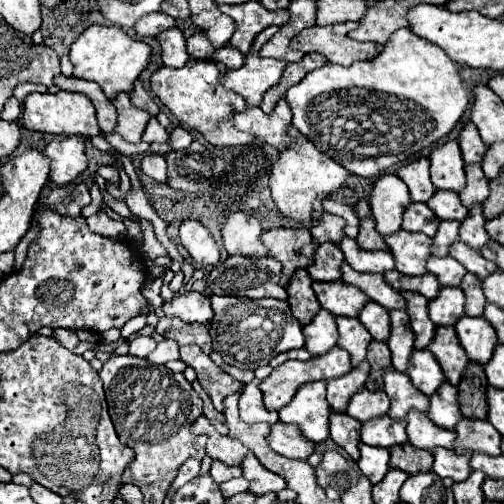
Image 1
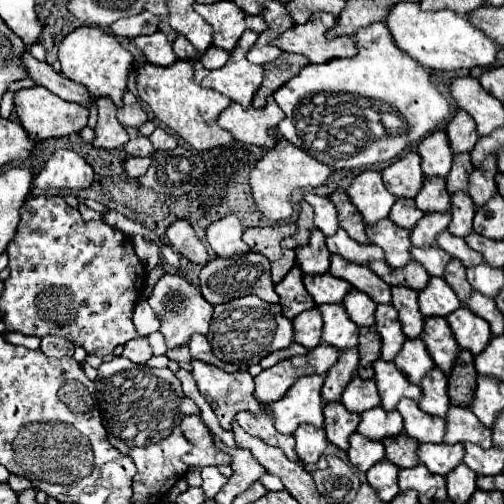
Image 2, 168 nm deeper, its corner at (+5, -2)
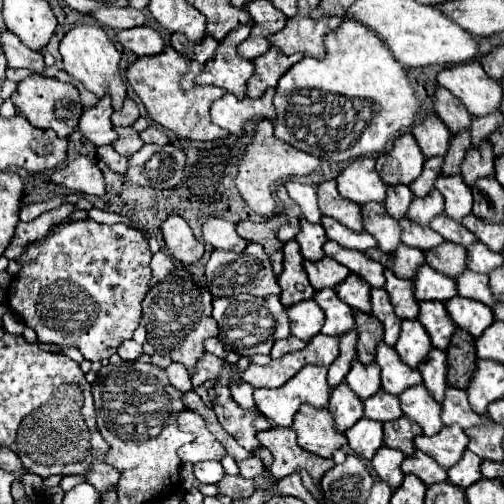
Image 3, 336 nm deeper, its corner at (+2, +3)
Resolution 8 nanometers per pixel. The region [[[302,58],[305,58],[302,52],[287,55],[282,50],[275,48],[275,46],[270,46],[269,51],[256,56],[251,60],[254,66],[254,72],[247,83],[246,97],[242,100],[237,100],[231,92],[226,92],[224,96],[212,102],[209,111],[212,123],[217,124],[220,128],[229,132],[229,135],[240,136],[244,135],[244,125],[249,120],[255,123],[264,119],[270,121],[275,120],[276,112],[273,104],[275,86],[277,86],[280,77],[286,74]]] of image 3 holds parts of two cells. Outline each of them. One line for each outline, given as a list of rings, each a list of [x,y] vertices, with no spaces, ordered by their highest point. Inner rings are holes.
[[[270,46],[269,51],[256,56],[251,60],[254,72],[247,83],[248,97],[259,98],[265,94],[266,89],[277,86],[280,77],[302,58],[305,58],[302,52],[287,55],[275,46]]]
[[[275,87],[266,89],[265,94],[256,99],[246,95],[244,99],[237,100],[231,92],[226,92],[224,96],[212,102],[210,118],[212,123],[229,132],[229,135],[244,135],[244,125],[249,120],[255,123],[264,119],[275,120],[274,96]]]

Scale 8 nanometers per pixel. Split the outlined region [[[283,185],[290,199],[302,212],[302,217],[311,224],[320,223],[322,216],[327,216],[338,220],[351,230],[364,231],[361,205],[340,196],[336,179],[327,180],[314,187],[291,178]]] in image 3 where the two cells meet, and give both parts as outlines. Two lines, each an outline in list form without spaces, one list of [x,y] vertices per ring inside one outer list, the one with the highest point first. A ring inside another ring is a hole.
[[[289,179],[283,184],[290,195],[290,199],[297,204],[302,217],[311,224],[320,223],[323,214],[320,212],[314,185]]]
[[[336,179],[322,182],[315,188],[318,207],[323,216],[334,218],[334,220],[338,220],[338,222],[356,232],[364,231],[361,205],[340,196]]]

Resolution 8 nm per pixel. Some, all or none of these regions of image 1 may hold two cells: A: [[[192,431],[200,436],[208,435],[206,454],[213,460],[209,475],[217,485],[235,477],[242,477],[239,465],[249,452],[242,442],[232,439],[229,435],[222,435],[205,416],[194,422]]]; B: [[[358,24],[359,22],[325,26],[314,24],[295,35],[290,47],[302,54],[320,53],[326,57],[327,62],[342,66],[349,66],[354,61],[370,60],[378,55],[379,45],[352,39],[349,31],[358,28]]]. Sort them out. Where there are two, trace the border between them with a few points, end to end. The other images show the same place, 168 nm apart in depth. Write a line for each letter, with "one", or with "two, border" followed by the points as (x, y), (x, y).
A: two, border (213, 460), (220, 460), (228, 465), (236, 464), (238, 466)
B: one

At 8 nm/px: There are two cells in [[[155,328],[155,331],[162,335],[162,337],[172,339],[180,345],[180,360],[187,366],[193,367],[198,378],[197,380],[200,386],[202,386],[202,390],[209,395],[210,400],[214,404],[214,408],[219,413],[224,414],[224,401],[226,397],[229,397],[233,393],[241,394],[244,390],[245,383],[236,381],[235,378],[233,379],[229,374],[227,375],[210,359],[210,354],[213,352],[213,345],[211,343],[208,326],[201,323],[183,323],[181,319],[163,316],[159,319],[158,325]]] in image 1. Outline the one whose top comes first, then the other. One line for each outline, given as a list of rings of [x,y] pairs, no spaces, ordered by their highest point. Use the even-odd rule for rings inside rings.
[[[163,316],[155,326],[162,337],[176,341],[180,347],[185,345],[197,345],[210,356],[213,352],[213,345],[207,325],[201,323],[183,323],[181,319]]]
[[[185,345],[180,347],[180,360],[187,366],[193,367],[197,375],[197,380],[202,386],[202,390],[209,395],[219,413],[224,414],[226,397],[233,393],[241,394],[245,383],[227,375],[216,363],[206,355],[197,345]]]

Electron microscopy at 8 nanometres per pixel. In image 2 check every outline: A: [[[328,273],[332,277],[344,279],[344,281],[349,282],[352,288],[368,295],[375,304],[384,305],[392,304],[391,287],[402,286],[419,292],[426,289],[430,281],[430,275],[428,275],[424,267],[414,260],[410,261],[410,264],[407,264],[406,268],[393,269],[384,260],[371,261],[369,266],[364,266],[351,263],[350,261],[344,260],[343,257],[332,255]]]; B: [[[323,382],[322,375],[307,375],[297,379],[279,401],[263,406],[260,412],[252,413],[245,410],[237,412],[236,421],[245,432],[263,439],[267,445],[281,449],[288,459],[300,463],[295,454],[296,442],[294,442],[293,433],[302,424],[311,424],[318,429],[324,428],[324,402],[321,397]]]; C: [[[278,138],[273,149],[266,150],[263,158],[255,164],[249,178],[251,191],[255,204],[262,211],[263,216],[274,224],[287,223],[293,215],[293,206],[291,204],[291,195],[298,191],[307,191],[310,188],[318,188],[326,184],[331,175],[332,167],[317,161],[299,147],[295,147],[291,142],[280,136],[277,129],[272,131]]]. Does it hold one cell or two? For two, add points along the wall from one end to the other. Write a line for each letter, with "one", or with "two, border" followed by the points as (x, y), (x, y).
A: two, border (368, 268), (380, 277), (391, 286)
B: two, border (266, 406), (273, 415), (275, 427), (280, 432), (292, 434)
C: one

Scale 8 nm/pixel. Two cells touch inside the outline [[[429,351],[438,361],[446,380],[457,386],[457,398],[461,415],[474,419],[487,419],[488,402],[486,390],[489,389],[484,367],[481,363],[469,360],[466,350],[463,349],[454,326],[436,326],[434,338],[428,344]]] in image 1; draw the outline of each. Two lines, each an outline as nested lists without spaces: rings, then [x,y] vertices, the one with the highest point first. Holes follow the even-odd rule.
[[[436,326],[434,338],[428,344],[429,351],[438,361],[446,380],[457,386],[469,363],[454,326]]]
[[[469,360],[457,385],[457,398],[461,415],[474,419],[487,419],[486,390],[488,389],[489,383],[484,367],[481,363]]]

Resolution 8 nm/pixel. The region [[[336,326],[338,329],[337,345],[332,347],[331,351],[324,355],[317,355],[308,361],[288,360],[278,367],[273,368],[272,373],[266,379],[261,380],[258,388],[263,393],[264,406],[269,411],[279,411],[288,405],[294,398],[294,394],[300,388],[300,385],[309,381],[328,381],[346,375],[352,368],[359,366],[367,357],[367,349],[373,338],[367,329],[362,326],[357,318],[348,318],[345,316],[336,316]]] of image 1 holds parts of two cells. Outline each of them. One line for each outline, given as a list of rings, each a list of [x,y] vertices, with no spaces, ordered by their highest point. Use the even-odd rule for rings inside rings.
[[[336,316],[336,326],[339,334],[337,345],[348,351],[353,368],[359,366],[366,360],[367,349],[373,338],[357,318]]]
[[[335,345],[331,351],[324,353],[324,355],[313,356],[308,361],[288,360],[278,367],[273,368],[272,373],[266,379],[261,380],[258,388],[263,393],[263,401],[266,409],[280,412],[280,409],[284,405],[288,405],[292,401],[300,385],[304,385],[304,383],[308,383],[309,381],[336,379],[336,377],[346,375],[352,368],[351,357],[348,351]]]

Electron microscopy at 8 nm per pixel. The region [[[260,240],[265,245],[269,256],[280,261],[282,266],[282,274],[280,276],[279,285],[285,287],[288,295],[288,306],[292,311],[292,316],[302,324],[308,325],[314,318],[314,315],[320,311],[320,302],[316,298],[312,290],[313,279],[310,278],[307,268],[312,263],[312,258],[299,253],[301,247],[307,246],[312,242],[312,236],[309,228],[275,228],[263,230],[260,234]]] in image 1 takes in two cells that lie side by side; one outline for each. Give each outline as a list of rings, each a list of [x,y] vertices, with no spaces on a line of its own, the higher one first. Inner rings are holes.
[[[309,228],[267,229],[260,234],[260,240],[269,256],[281,263],[282,274],[279,280],[281,287],[287,287],[296,270],[307,269],[312,263],[312,258],[299,253],[301,247],[312,242]]]
[[[300,269],[294,272],[292,278],[285,288],[288,295],[288,306],[292,311],[292,316],[302,324],[308,325],[314,315],[320,311],[320,302],[312,290],[313,279],[310,278],[307,269]]]

